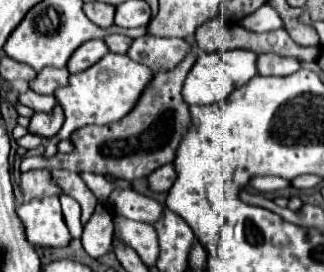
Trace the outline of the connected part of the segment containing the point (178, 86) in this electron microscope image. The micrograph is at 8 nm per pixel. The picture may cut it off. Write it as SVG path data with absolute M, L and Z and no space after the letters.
M188 39L192 49L190 53L178 63L178 67L156 73L152 81L146 85L142 91L140 99L136 101L134 109L122 117L116 123L110 125L88 125L80 127L70 135L70 141L74 145L72 153L58 153L50 159L46 157L32 157L32 163L38 169L68 169L74 173L96 173L96 175L110 175L114 179L140 179L148 177L152 171L156 171L162 165L168 165L176 157L176 149L190 125L190 111L188 105L182 99L182 83L192 69L196 57L198 57L198 47L192 39Z

